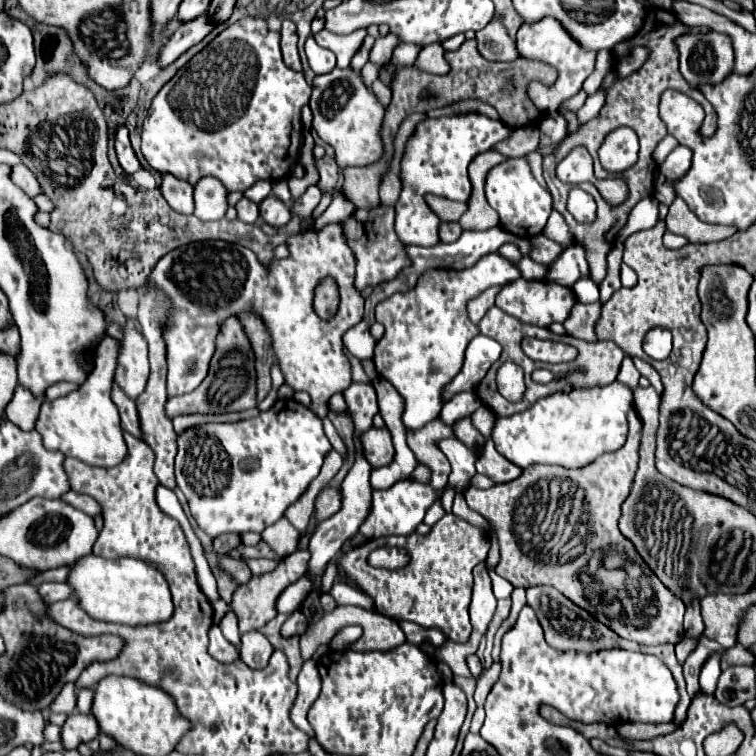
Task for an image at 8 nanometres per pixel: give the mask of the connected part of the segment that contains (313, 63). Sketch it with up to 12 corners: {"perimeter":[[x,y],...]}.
{"perimeter":[[311,35],[305,41],[309,67],[315,75],[335,69],[335,55],[319,47]]}

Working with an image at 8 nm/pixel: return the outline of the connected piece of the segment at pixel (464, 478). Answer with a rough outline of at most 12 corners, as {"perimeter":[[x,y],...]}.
{"perimeter":[[457,439],[439,449],[449,455],[448,483],[463,493],[476,474],[475,453]]}

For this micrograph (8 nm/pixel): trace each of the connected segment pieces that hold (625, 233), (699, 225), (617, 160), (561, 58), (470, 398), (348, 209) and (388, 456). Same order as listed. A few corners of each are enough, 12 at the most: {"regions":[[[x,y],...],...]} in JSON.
{"regions":[[[645,197],[633,207],[619,237],[659,223],[659,201]],[[676,197],[665,223],[691,243],[719,241],[735,233],[733,225],[709,225]],[[619,127],[603,139],[599,161],[621,173],[636,163],[637,135]],[[551,17],[521,25],[521,57],[557,71],[553,85],[531,81],[529,99],[557,111],[591,75],[595,53],[579,49]],[[457,393],[441,409],[441,419],[453,425],[459,417],[481,407],[471,393]],[[342,193],[333,197],[313,227],[344,221],[354,210]],[[369,429],[359,437],[373,469],[393,461],[391,433]]]}

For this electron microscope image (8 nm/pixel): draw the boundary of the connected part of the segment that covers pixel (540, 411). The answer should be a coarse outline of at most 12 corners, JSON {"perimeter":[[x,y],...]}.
{"perimeter":[[619,381],[495,415],[513,465],[583,467],[627,439]]}

